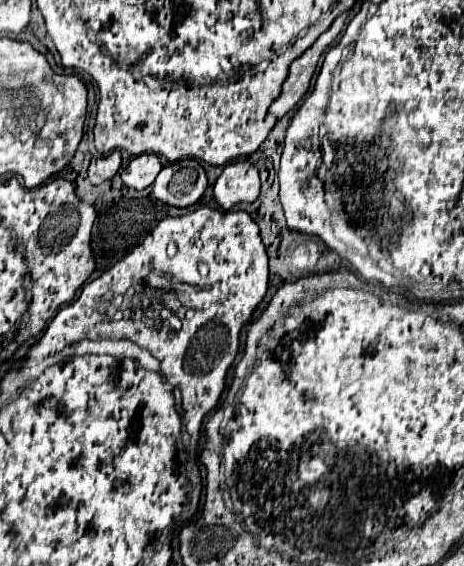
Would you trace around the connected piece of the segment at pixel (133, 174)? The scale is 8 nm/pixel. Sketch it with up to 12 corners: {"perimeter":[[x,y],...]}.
{"perimeter":[[156,154],[136,156],[124,170],[128,188],[148,188],[162,162]]}

